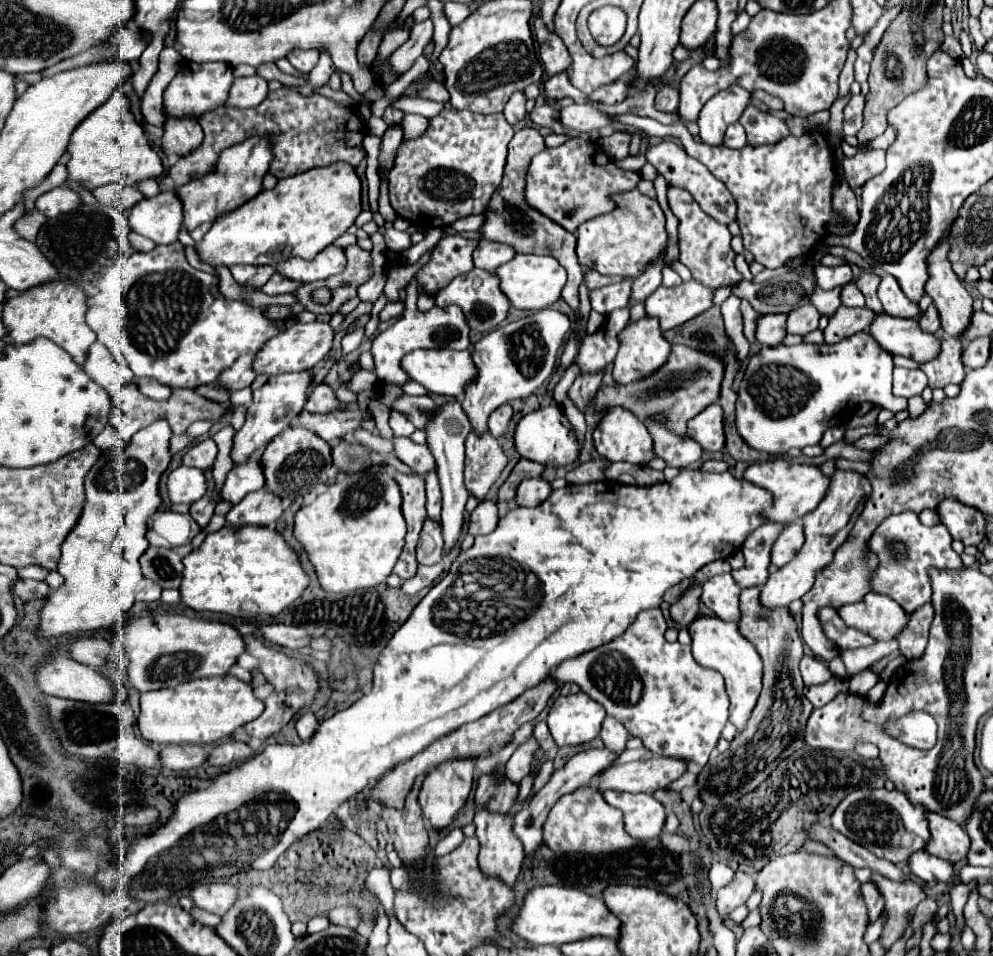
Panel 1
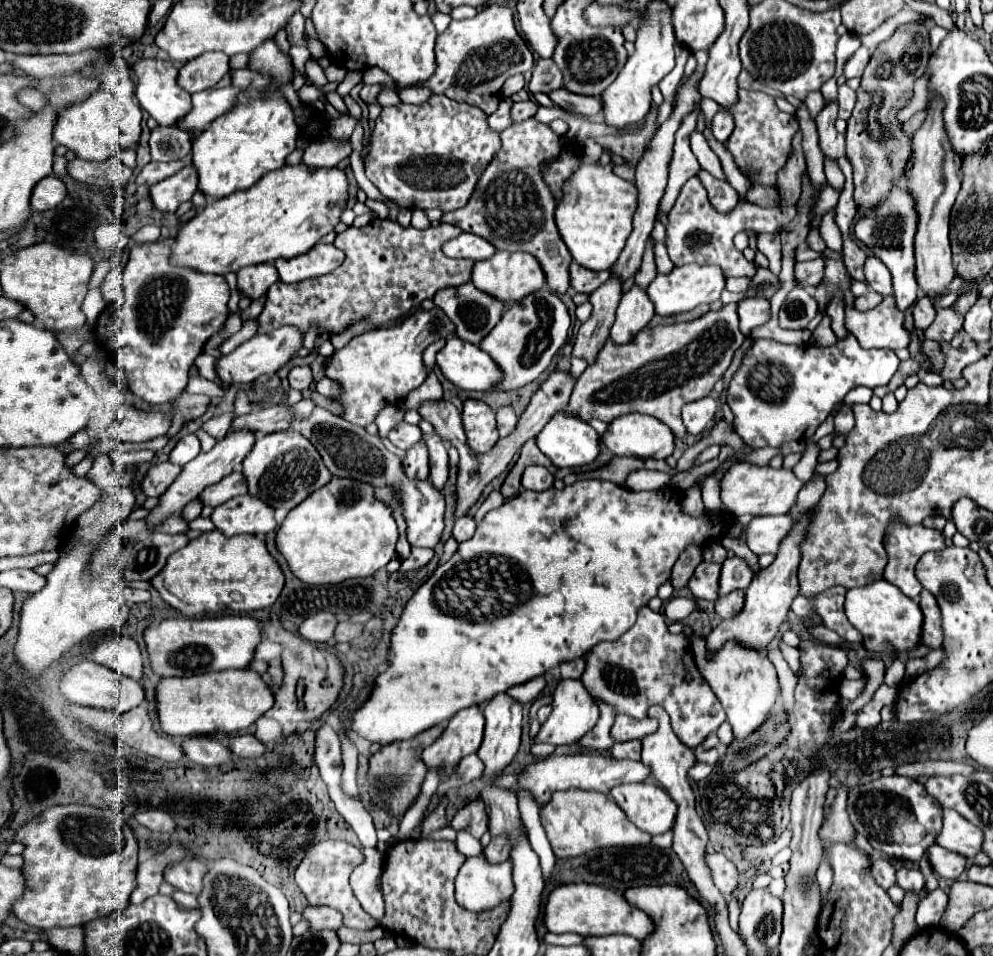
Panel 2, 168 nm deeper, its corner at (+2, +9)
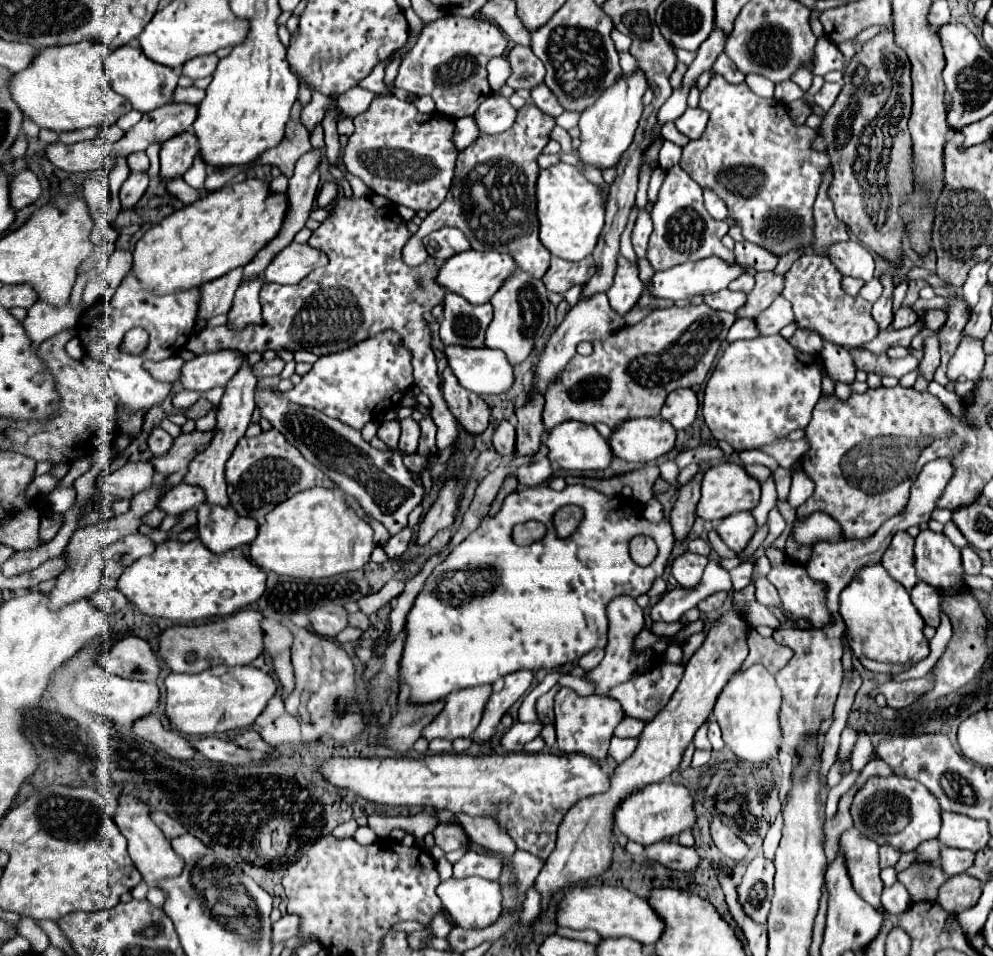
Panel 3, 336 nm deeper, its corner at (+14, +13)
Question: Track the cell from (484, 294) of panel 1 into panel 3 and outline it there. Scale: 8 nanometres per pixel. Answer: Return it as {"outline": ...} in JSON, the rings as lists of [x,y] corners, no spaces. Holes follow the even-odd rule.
{"outline":[[[448,293],[444,299],[444,319],[440,321],[440,339],[444,345],[484,347],[484,335],[492,321],[492,305],[468,305],[464,297]]]}

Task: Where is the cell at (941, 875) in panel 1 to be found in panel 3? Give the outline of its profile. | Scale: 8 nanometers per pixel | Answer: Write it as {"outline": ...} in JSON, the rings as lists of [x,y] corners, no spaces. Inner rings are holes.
{"outline":[[[942,847],[942,869],[948,877],[966,873],[974,865],[974,859],[976,859],[976,853],[972,851]]]}

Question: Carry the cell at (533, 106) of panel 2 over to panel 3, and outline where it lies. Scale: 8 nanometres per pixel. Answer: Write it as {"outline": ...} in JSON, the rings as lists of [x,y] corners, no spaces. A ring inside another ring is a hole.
{"outline":[[[490,95],[472,115],[476,119],[476,127],[484,135],[504,133],[516,119],[516,109],[502,95]]]}

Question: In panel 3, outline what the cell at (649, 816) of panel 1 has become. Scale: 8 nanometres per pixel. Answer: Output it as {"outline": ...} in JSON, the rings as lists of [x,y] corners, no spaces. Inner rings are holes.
{"outline":[[[662,781],[660,785],[648,785],[648,789],[640,789],[636,797],[628,797],[628,801],[624,801],[620,809],[616,809],[616,829],[640,845],[674,839],[684,829],[692,829],[694,823],[696,823],[696,813],[690,791],[684,785],[672,781]]]}

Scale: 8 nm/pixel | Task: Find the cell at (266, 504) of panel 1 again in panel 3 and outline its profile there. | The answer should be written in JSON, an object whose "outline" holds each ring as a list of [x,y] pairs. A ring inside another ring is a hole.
{"outline":[[[218,505],[198,507],[198,539],[212,553],[226,553],[230,549],[240,549],[242,545],[254,541],[258,533],[258,523],[236,515],[236,511],[220,509]]]}

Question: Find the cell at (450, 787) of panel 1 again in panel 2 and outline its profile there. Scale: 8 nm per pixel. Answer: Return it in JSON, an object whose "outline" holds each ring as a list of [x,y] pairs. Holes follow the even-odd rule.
{"outline":[[[464,709],[464,713],[456,713],[442,737],[424,749],[422,759],[428,769],[434,769],[442,779],[450,779],[458,771],[458,763],[462,757],[476,753],[482,743],[484,717],[482,709]]]}

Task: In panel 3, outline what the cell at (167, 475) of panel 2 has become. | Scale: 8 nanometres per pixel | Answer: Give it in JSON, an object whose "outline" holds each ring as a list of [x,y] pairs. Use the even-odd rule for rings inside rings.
{"outline":[[[138,461],[138,463],[126,463],[124,467],[112,471],[102,481],[98,481],[96,489],[106,497],[132,499],[136,493],[150,487],[152,481],[154,481],[152,465],[146,461]]]}

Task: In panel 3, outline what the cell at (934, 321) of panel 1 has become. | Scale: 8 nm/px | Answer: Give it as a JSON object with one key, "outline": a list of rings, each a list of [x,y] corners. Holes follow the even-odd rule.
{"outline":[[[900,307],[896,313],[894,313],[894,321],[892,321],[892,327],[894,329],[904,329],[908,325],[914,325],[918,321],[918,315],[910,309],[910,307]]]}

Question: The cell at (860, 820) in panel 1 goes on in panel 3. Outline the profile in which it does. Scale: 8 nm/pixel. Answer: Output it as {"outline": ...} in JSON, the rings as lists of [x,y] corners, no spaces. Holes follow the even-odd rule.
{"outline":[[[872,777],[864,789],[860,789],[852,801],[854,825],[878,845],[890,843],[902,853],[914,851],[920,843],[938,837],[940,833],[940,805],[936,797],[918,781],[906,777]]]}

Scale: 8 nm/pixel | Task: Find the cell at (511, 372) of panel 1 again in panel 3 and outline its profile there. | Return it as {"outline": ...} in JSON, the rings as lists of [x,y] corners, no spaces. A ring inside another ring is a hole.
{"outline":[[[518,271],[516,275],[510,275],[504,285],[494,293],[490,299],[494,307],[494,319],[486,333],[486,345],[492,349],[500,349],[506,353],[508,361],[512,365],[522,363],[530,351],[534,349],[534,343],[542,337],[546,325],[548,325],[548,291],[542,283],[542,279],[536,279],[524,271]]]}

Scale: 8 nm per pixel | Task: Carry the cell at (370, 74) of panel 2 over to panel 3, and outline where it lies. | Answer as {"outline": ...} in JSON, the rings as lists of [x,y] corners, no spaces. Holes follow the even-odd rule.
{"outline":[[[444,15],[422,27],[416,45],[400,61],[394,85],[418,97],[430,95],[436,103],[438,113],[454,115],[456,119],[460,119],[472,115],[478,109],[480,101],[492,95],[486,65],[492,57],[502,55],[504,49],[506,39],[490,21]]]}

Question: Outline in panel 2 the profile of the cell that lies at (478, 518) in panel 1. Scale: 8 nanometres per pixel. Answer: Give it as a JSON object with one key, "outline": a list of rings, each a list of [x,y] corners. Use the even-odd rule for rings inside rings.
{"outline":[[[464,513],[464,515],[454,523],[454,531],[452,531],[452,535],[456,537],[456,541],[458,541],[458,543],[462,543],[462,541],[470,539],[470,537],[474,535],[474,531],[476,531],[474,515]]]}

